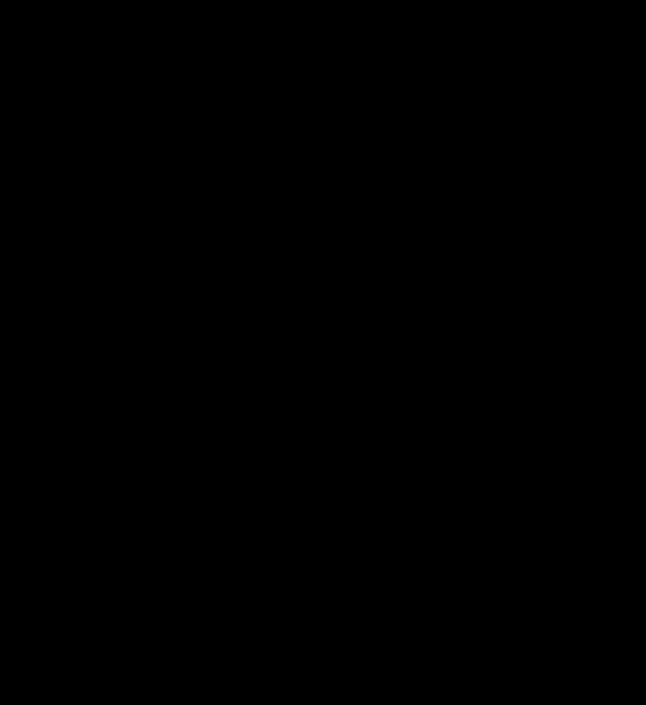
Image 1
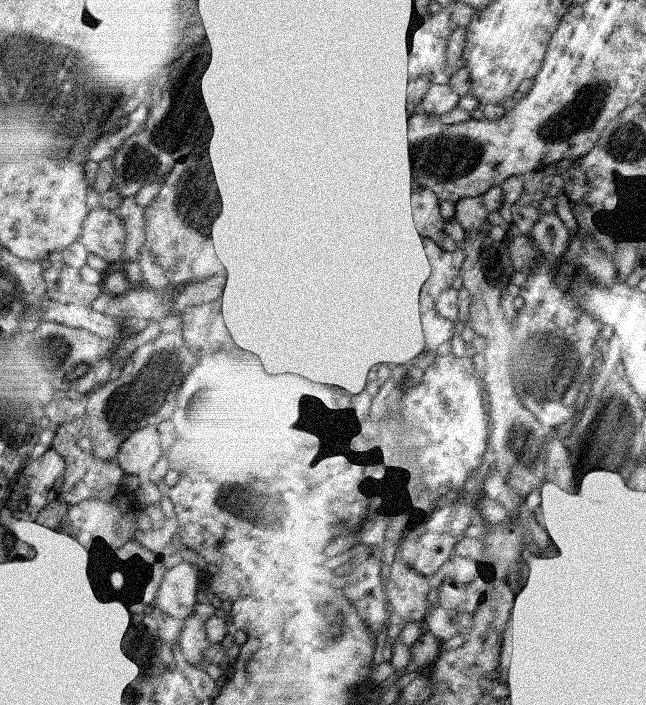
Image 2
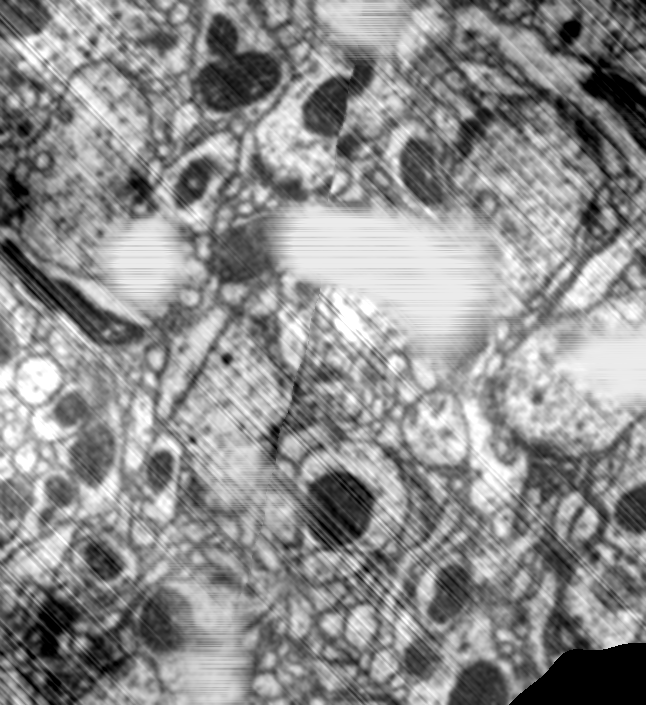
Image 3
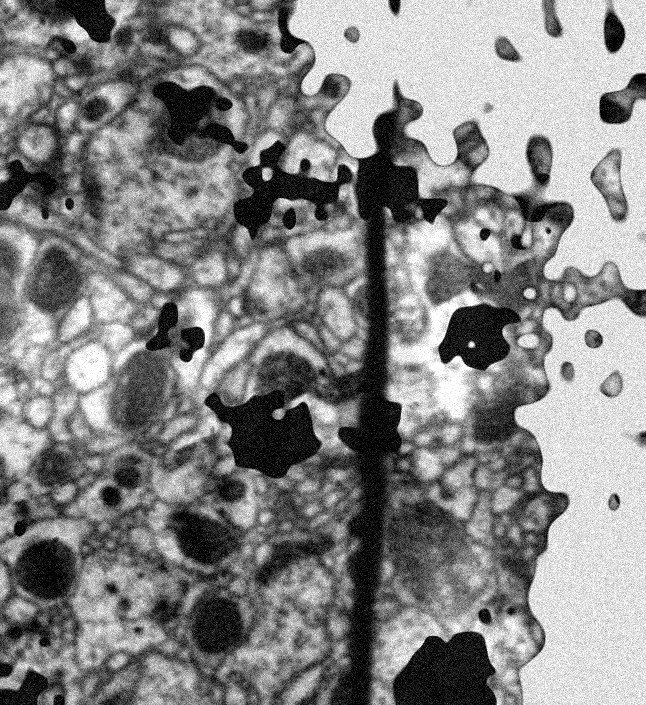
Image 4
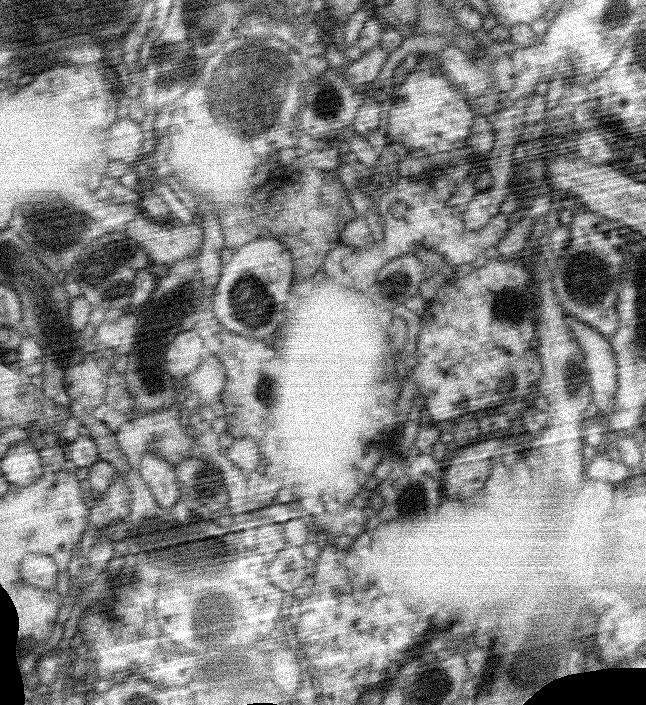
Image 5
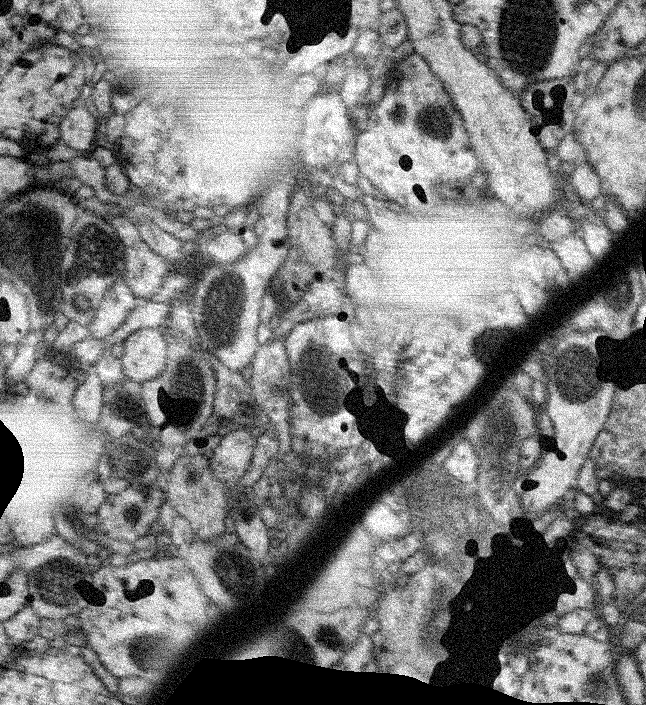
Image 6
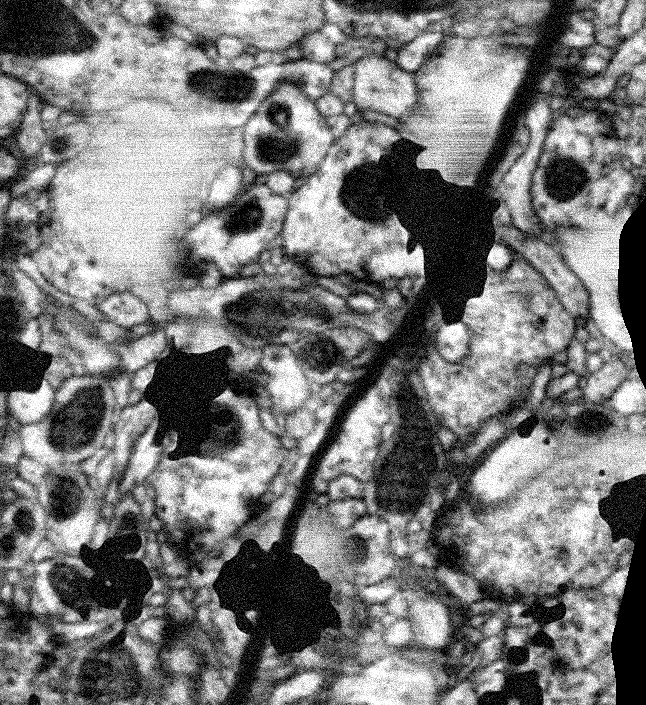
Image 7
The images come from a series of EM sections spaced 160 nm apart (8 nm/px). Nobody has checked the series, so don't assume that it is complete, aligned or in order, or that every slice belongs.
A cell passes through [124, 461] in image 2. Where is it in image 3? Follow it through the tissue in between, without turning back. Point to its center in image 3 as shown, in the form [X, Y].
[39, 380]

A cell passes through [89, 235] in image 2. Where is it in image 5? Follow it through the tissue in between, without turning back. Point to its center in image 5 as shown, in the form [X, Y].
[126, 139]

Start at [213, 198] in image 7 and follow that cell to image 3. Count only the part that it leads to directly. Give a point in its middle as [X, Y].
[187, 117]

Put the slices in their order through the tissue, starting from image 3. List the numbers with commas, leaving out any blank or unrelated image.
3, 7, 4, 6, 5, 2

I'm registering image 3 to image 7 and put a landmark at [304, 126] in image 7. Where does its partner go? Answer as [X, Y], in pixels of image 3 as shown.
[259, 60]

